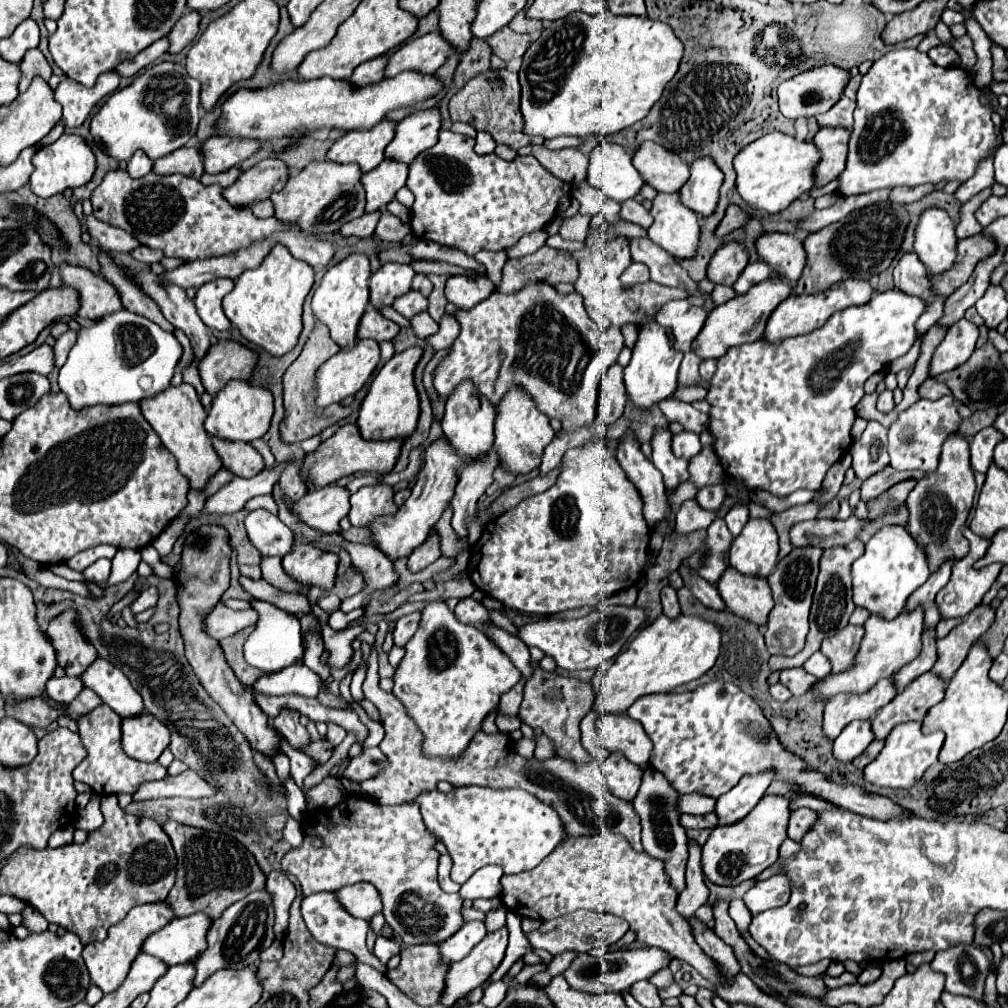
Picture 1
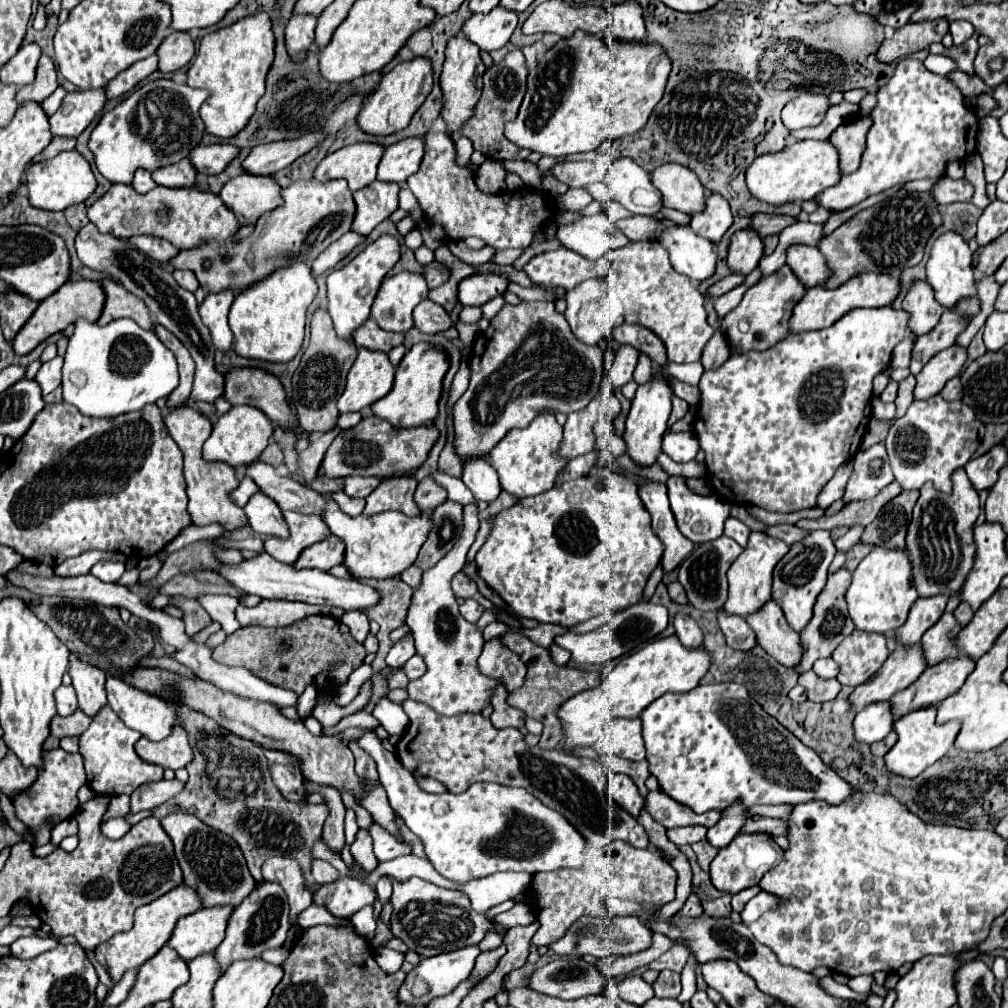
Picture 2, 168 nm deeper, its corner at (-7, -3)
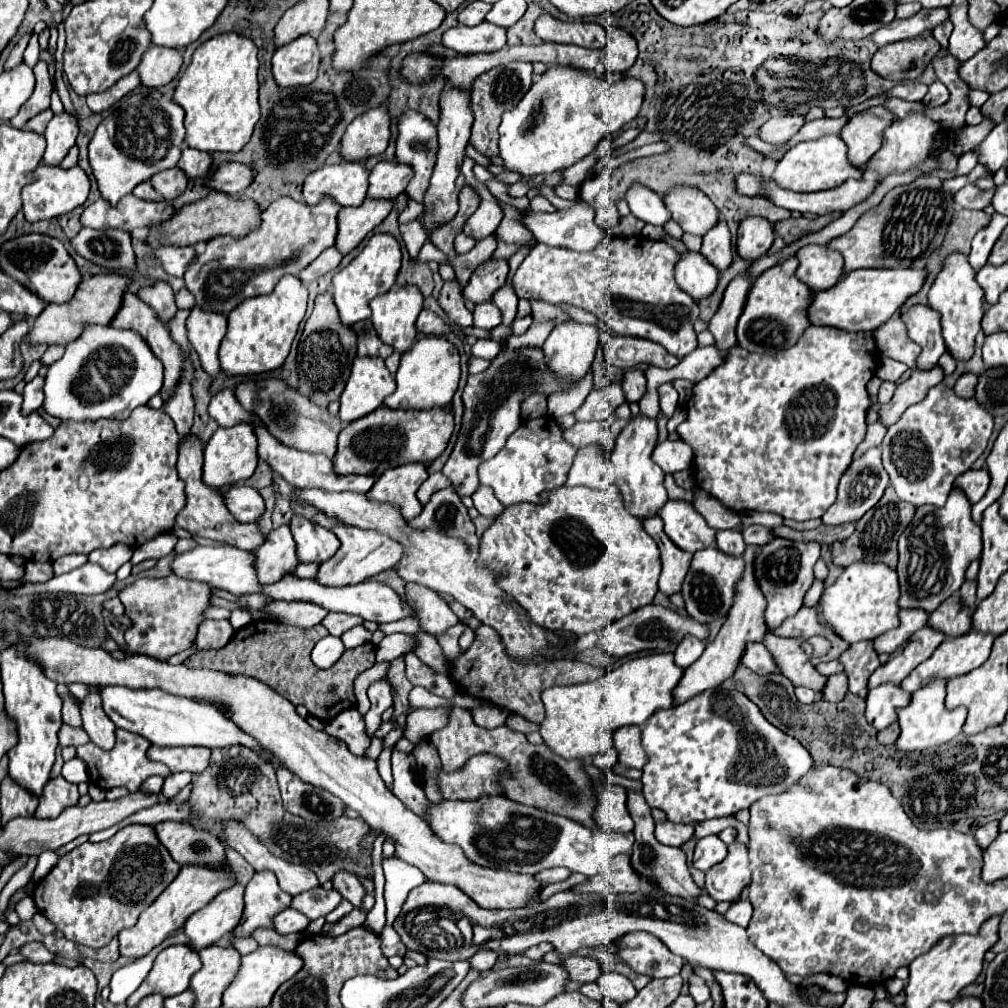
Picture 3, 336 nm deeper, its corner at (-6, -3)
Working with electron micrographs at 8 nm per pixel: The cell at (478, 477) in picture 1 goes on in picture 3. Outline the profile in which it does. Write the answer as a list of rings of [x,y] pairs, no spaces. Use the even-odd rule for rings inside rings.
[[[414,582],[406,584],[406,600],[414,602],[412,606],[416,608],[416,618],[420,620],[422,628],[432,636],[438,636],[446,628],[458,624],[458,618],[450,610],[450,606],[426,586]]]

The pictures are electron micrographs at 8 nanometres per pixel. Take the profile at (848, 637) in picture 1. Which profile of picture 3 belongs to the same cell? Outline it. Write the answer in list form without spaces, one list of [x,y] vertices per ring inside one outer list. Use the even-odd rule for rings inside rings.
[[[866,640],[866,642],[852,644],[838,660],[844,664],[844,672],[848,674],[850,692],[860,698],[866,698],[868,678],[880,666],[878,654],[874,652],[872,642]]]

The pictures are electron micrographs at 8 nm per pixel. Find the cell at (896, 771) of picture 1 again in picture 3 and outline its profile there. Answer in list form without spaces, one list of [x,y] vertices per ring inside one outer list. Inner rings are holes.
[[[928,682],[922,686],[922,690],[916,690],[912,694],[910,706],[898,710],[898,722],[900,722],[900,738],[896,740],[896,746],[900,750],[926,750],[940,746],[952,738],[956,738],[962,732],[962,726],[966,722],[966,710],[962,706],[958,710],[946,710],[944,706],[946,698],[946,682]]]

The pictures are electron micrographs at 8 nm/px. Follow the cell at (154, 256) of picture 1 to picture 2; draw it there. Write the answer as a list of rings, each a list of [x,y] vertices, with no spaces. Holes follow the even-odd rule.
[[[315,178],[307,182],[299,180],[283,190],[283,204],[263,214],[249,238],[237,244],[207,242],[205,246],[193,250],[181,250],[167,264],[179,270],[193,270],[199,284],[207,288],[207,292],[221,292],[225,288],[241,292],[251,286],[251,282],[265,278],[279,266],[283,268],[293,262],[315,260],[317,254],[321,254],[331,242],[339,240],[345,232],[351,230],[353,218],[355,202],[343,178],[327,182],[315,182]]]

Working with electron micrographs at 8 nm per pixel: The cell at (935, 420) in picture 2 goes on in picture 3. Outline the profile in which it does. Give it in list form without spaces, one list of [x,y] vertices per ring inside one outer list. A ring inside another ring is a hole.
[[[946,384],[930,388],[928,396],[910,406],[902,418],[892,424],[882,442],[882,464],[890,476],[896,494],[918,506],[944,506],[956,476],[972,468],[978,456],[986,450],[994,428],[994,416],[978,406],[976,400],[964,400]]]

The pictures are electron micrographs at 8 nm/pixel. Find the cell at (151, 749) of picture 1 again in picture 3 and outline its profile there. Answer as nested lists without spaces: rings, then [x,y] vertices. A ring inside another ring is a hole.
[[[150,746],[148,758],[162,762],[170,768],[170,772],[192,772],[198,774],[206,770],[210,764],[210,750],[200,746],[186,746],[186,748],[162,748]]]

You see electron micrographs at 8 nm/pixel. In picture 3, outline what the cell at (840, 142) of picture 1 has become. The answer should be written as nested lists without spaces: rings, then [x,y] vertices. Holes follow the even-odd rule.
[[[876,106],[846,122],[842,140],[848,144],[848,158],[854,166],[864,166],[880,150],[882,134],[894,120],[896,116],[888,108]]]

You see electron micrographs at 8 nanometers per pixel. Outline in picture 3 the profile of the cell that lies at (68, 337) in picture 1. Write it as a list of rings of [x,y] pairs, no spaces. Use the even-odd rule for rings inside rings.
[[[36,376],[32,382],[26,384],[24,394],[22,394],[24,396],[24,402],[22,402],[22,412],[24,414],[32,414],[32,412],[36,412],[42,406],[42,402],[44,402],[42,386],[44,386],[42,376]]]

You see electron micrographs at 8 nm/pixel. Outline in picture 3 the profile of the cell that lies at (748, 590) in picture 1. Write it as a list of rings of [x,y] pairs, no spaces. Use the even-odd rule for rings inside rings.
[[[768,632],[764,638],[764,646],[774,656],[782,674],[794,686],[806,686],[812,688],[816,694],[820,694],[826,686],[826,676],[818,674],[818,670],[812,666],[810,658],[802,650],[802,642],[804,640],[798,638],[780,638],[774,636],[772,632]]]

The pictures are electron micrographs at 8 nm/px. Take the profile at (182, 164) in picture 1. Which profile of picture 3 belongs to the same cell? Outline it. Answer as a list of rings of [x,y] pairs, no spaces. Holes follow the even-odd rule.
[[[170,168],[170,170],[164,170],[164,172],[158,172],[150,178],[150,184],[154,186],[154,190],[166,198],[166,200],[174,200],[178,198],[184,190],[186,190],[186,184],[188,184],[188,178],[182,170],[178,168]]]

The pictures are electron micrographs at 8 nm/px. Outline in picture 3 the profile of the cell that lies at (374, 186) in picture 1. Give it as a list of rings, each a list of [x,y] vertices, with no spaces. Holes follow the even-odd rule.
[[[366,198],[356,208],[342,208],[338,212],[338,238],[336,248],[340,254],[354,250],[368,232],[372,232],[392,210],[392,202]]]

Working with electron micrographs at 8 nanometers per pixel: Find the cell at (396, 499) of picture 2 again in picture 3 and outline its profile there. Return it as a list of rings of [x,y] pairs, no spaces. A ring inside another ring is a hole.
[[[410,462],[398,468],[386,470],[376,484],[370,488],[368,498],[378,502],[394,502],[400,506],[406,520],[412,520],[422,510],[422,504],[416,498],[416,490],[428,478],[426,464]]]

